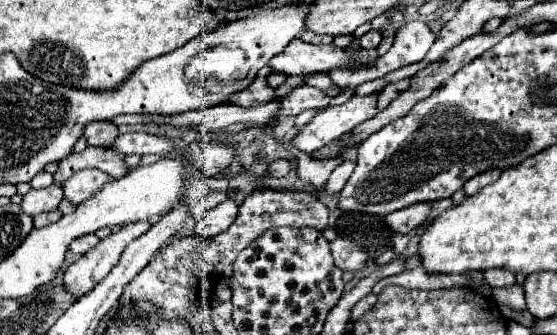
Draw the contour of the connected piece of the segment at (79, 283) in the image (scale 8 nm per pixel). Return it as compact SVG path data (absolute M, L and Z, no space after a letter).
M137 221L131 225L123 225L107 239L101 239L99 245L79 257L79 261L75 261L65 271L65 287L77 297L89 293L115 267L115 263L119 263L123 249L131 241L141 237L149 227L149 221Z

